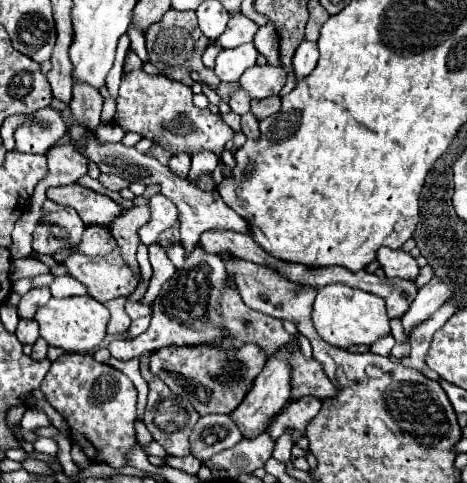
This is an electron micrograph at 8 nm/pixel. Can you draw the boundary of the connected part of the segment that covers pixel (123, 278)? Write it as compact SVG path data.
M73 244L73 248L69 248L69 256L61 264L67 266L69 274L75 280L79 280L83 286L87 286L87 294L99 302L107 302L119 296L131 296L141 284L141 274L135 274L131 270L131 266L121 256L119 248L115 248L107 256L85 256L85 254L79 254L79 244Z

